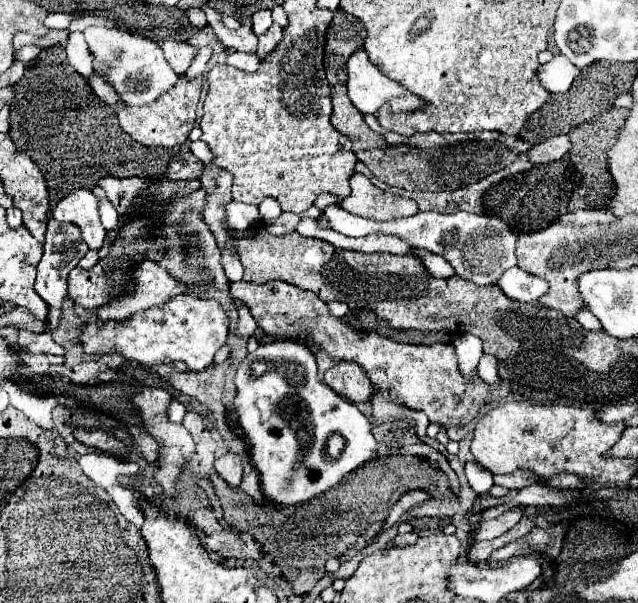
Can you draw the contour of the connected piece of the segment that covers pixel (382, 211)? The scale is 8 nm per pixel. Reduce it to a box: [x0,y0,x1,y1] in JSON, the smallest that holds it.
[339,173,417,221]

